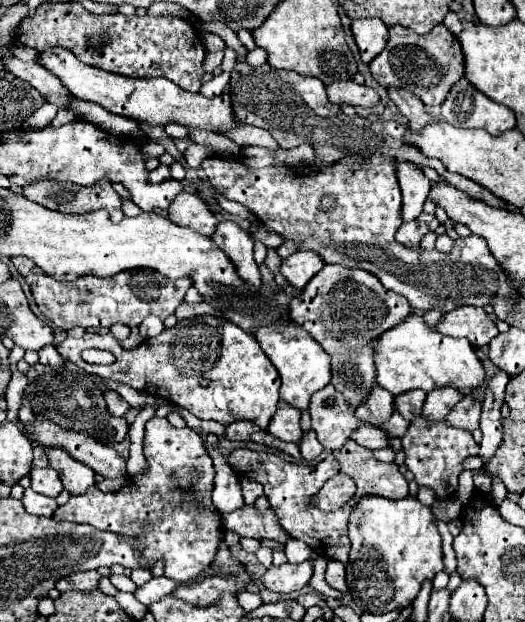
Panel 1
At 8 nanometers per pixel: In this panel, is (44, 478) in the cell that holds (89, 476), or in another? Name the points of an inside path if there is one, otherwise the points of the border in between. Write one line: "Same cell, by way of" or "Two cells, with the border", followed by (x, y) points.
Two cells, with the border (49, 466), (55, 469), (55, 471), (57, 471), (57, 473), (59, 474), (64, 489)

